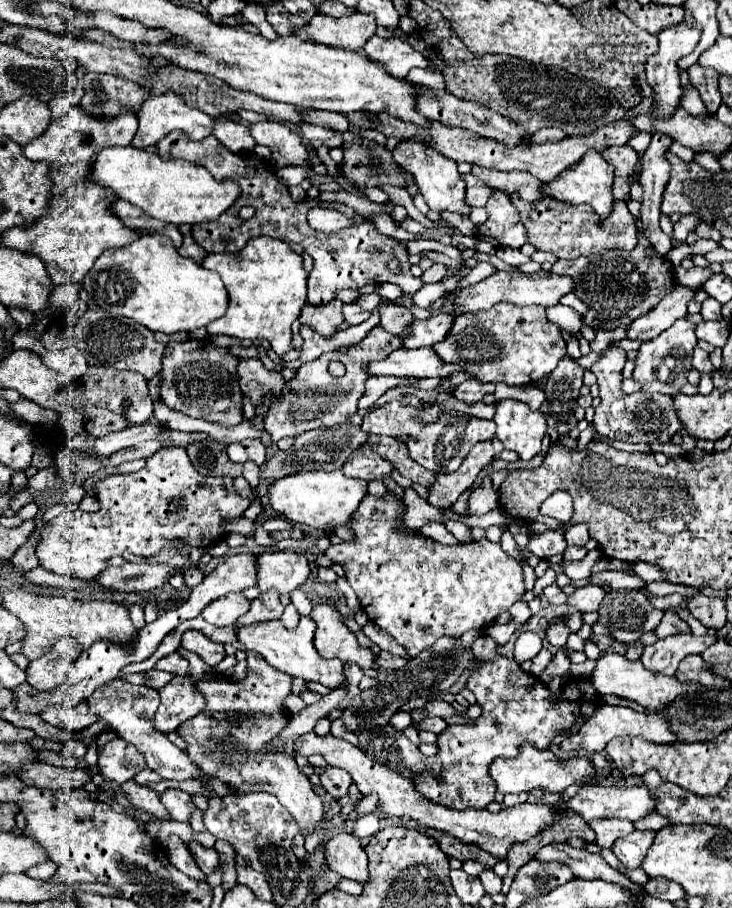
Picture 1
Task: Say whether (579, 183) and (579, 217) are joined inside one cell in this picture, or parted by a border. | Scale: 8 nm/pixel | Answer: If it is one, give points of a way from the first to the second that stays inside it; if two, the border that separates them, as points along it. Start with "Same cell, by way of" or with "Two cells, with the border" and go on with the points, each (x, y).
Two cells, with the border (563, 201), (571, 202), (577, 206), (589, 206), (591, 209), (594, 209), (594, 212), (603, 217), (612, 211), (615, 201)

